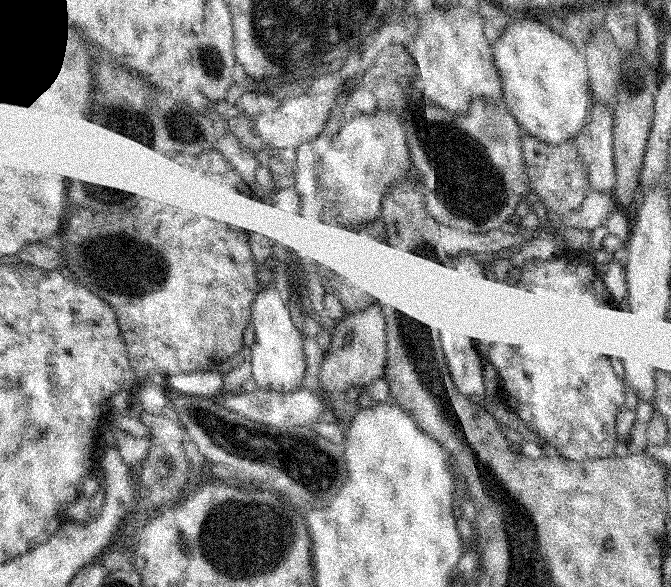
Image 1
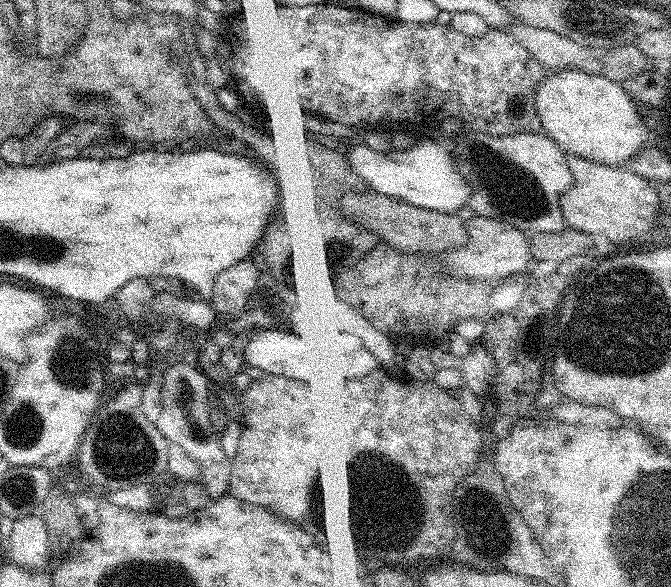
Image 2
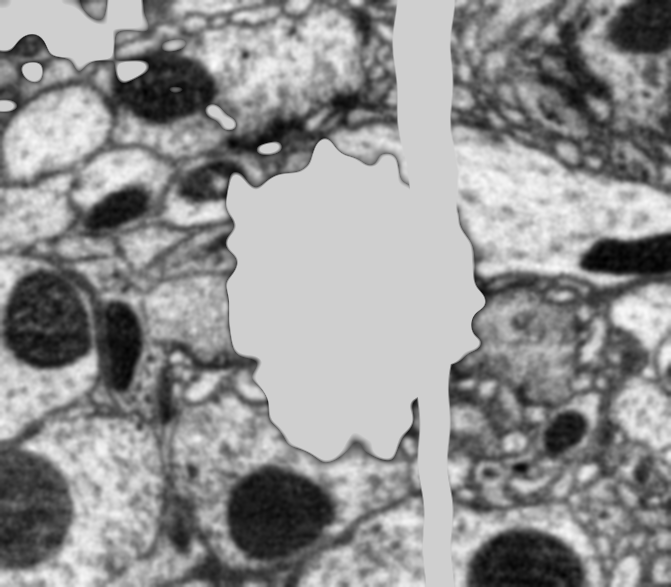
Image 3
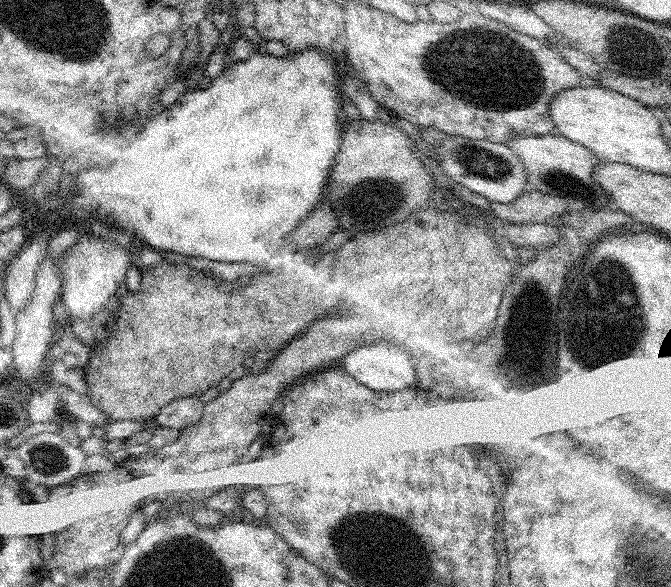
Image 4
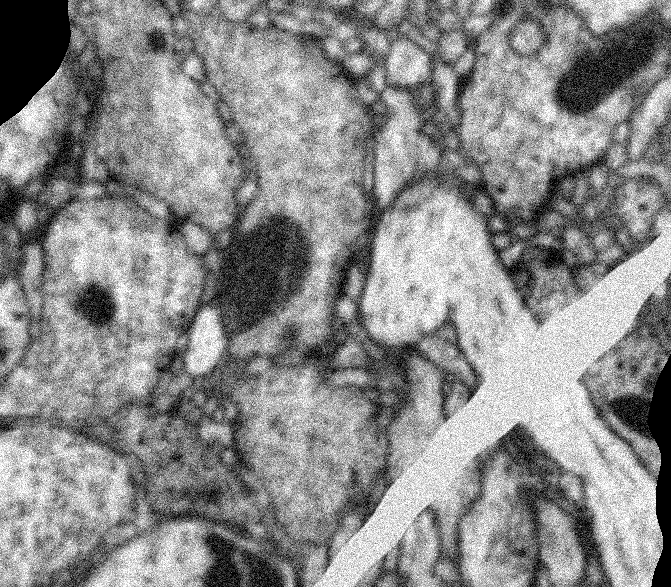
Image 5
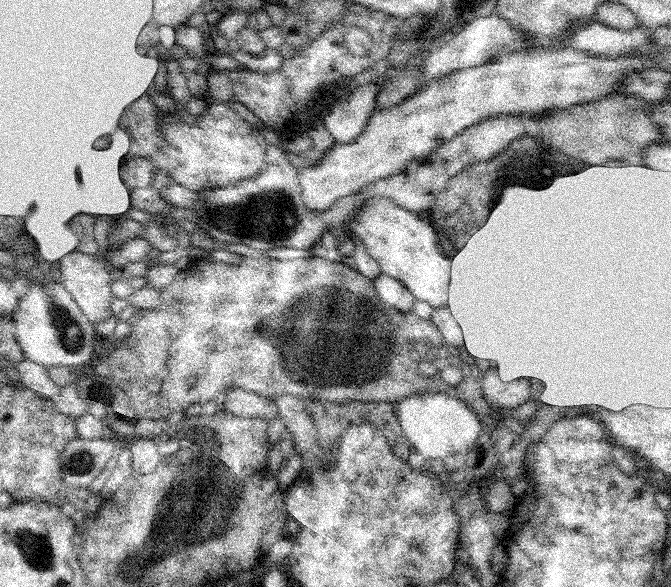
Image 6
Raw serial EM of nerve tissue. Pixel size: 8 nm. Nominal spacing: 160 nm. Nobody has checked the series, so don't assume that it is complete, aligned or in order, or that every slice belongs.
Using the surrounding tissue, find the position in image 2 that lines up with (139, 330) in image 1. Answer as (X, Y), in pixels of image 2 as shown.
(275, 486)

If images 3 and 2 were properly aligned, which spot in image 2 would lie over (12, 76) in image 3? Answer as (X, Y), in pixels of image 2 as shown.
(656, 79)

